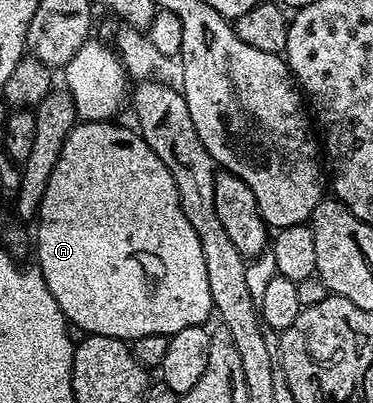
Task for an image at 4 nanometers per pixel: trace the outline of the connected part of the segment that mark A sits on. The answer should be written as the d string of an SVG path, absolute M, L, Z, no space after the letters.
M81 122L66 138L63 154L59 154L59 162L55 162L55 170L51 170L51 178L43 194L41 209L35 217L35 225L37 224L36 267L43 274L43 282L47 282L47 290L51 290L51 298L59 302L59 310L63 310L65 319L74 329L82 328L82 333L90 336L110 336L126 342L138 340L147 334L171 337L179 330L187 330L196 324L204 325L205 319L214 315L207 286L207 262L203 262L203 246L199 246L199 234L191 230L191 222L187 222L187 214L183 214L179 190L175 186L175 178L171 178L171 170L167 170L167 166L159 162L159 154L155 154L155 150L147 146L140 131L132 127L131 129L124 128L123 125L117 123Z

